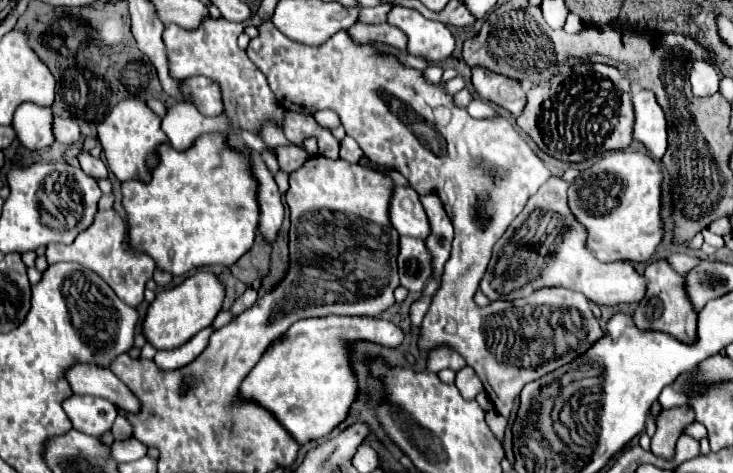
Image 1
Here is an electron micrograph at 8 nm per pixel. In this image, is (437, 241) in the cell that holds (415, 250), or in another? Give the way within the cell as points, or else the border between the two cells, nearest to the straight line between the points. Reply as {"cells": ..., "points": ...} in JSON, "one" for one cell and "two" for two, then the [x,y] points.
{"cells":"two","points":[[424,240],[429,255],[431,255],[431,277]]}

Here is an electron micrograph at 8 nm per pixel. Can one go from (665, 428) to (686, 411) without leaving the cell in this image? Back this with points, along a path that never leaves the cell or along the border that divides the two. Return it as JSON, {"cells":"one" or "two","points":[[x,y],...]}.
{"cells":"one","points":[[675,421]]}

